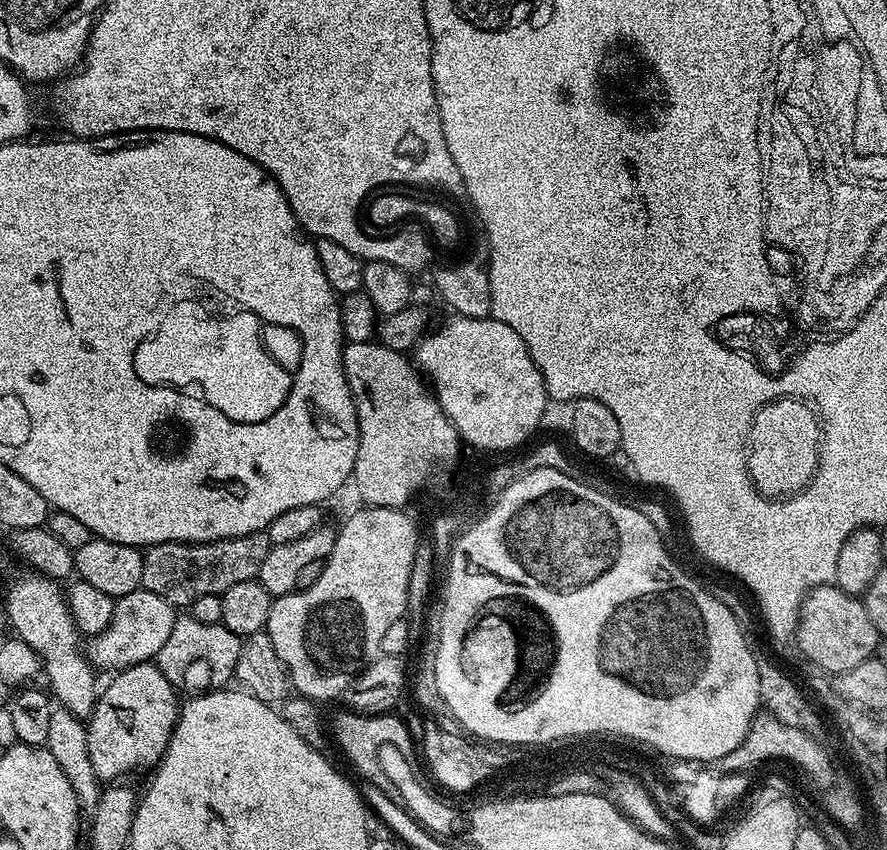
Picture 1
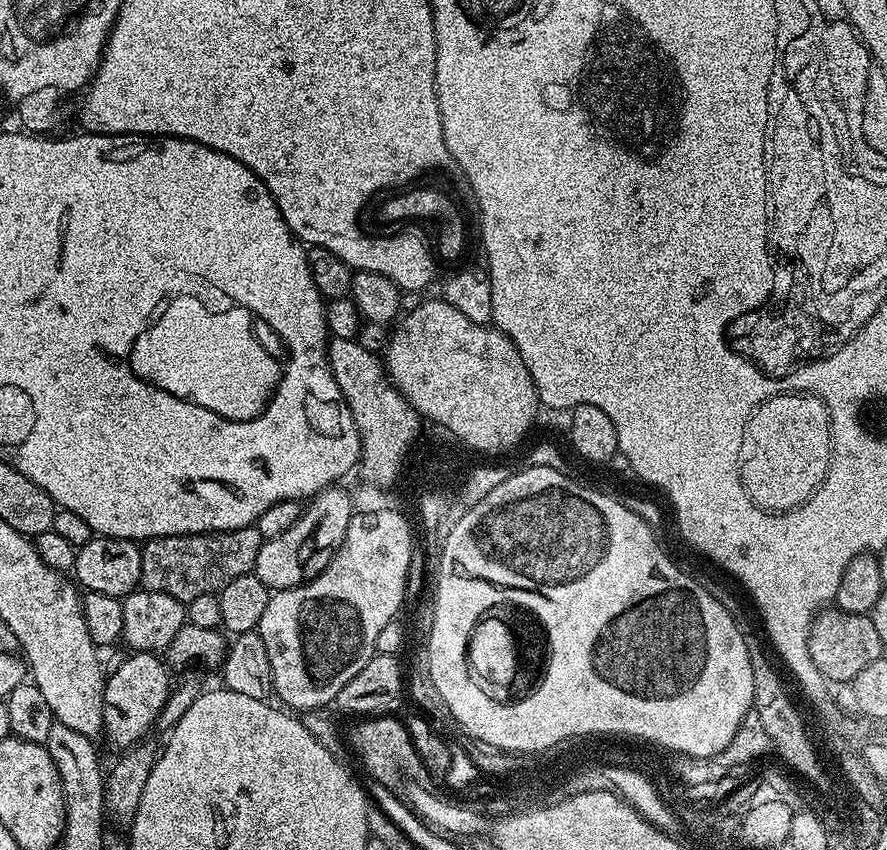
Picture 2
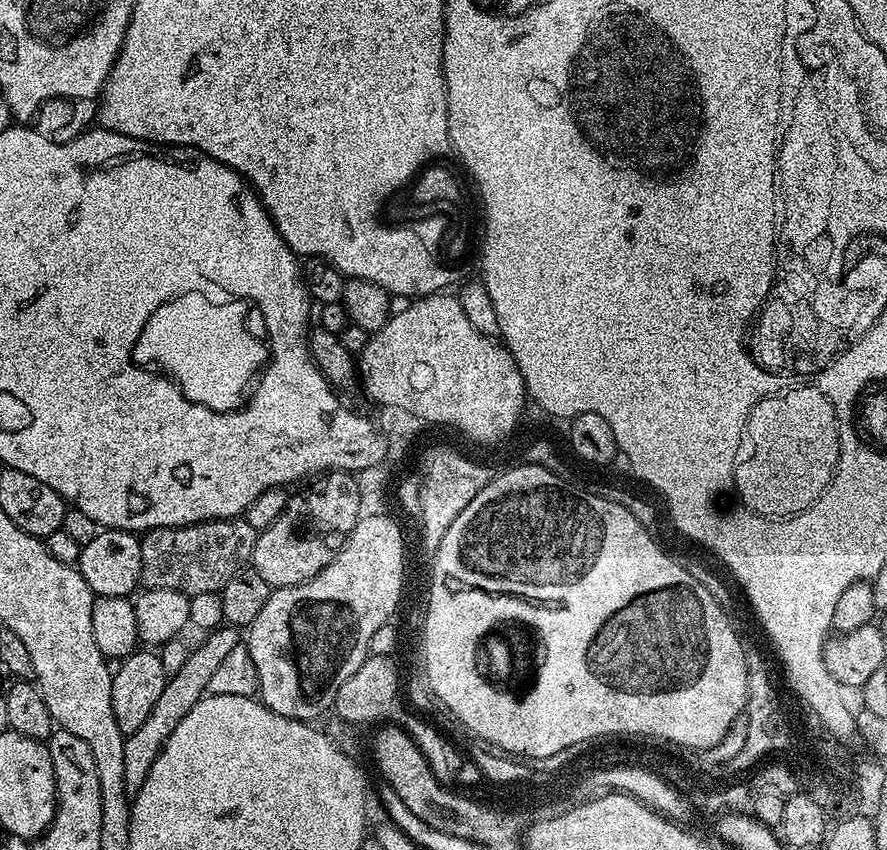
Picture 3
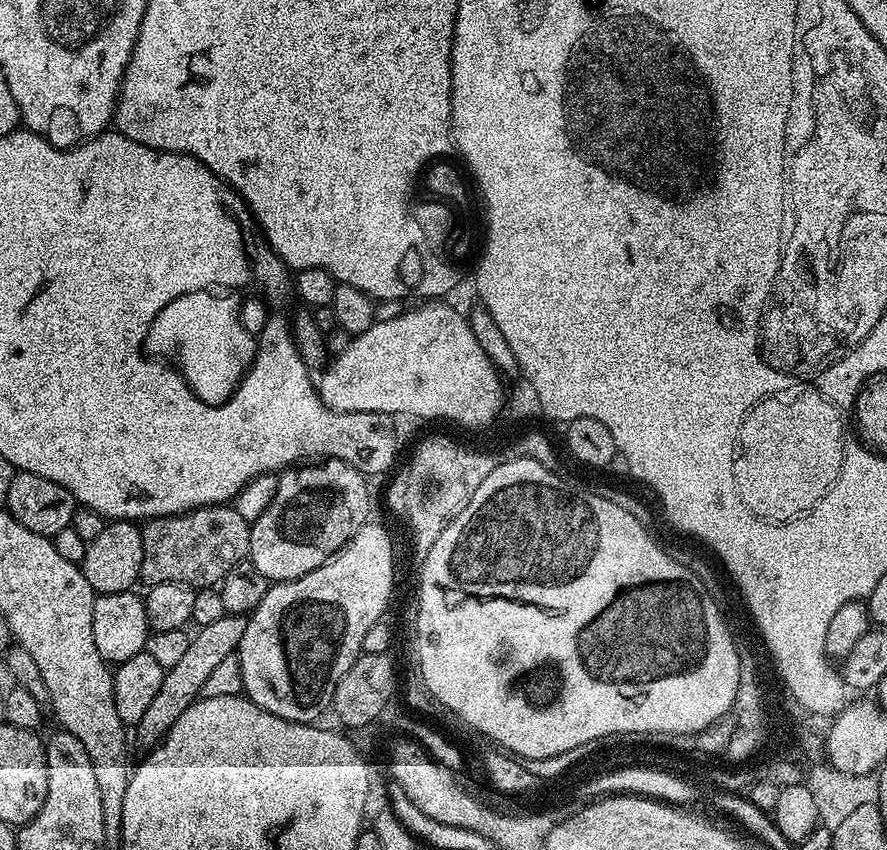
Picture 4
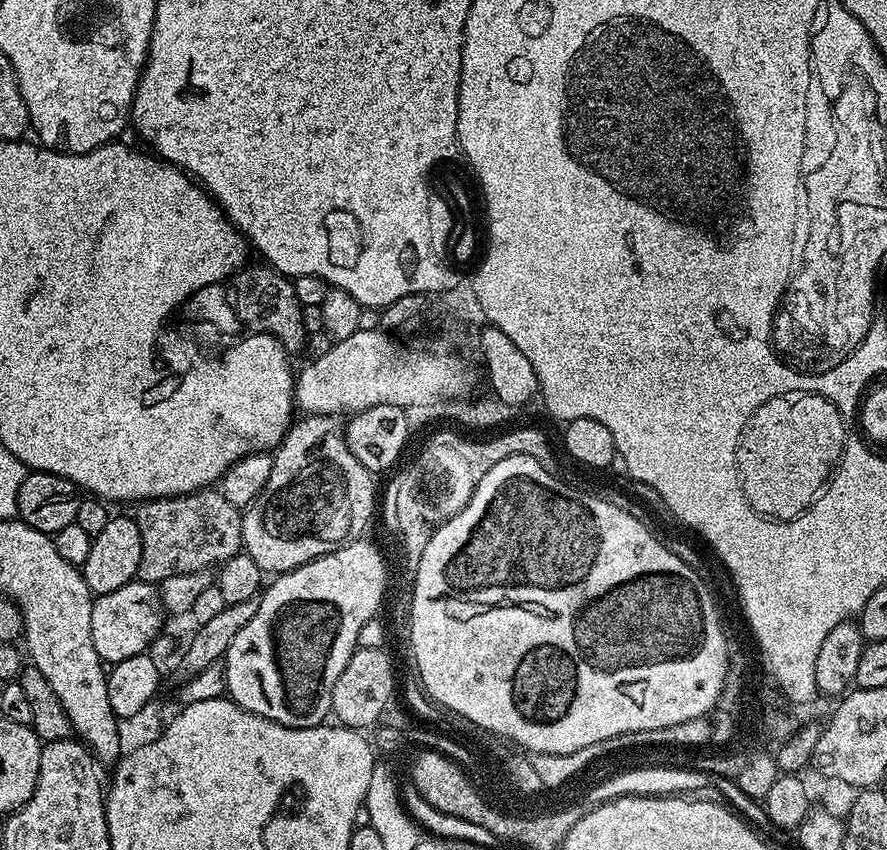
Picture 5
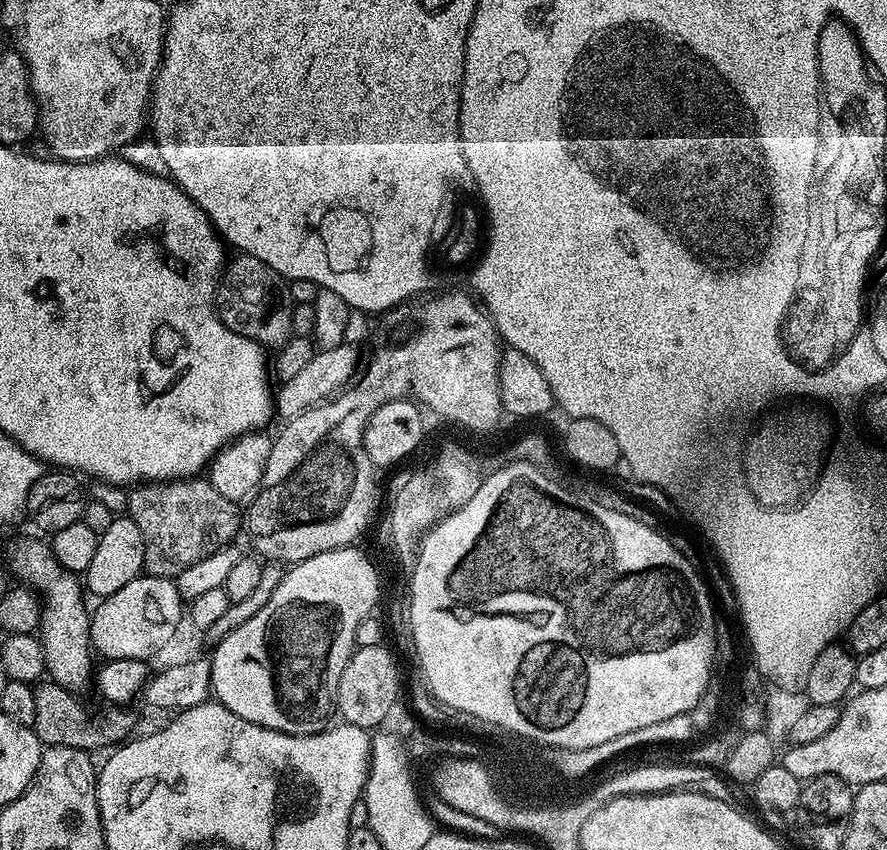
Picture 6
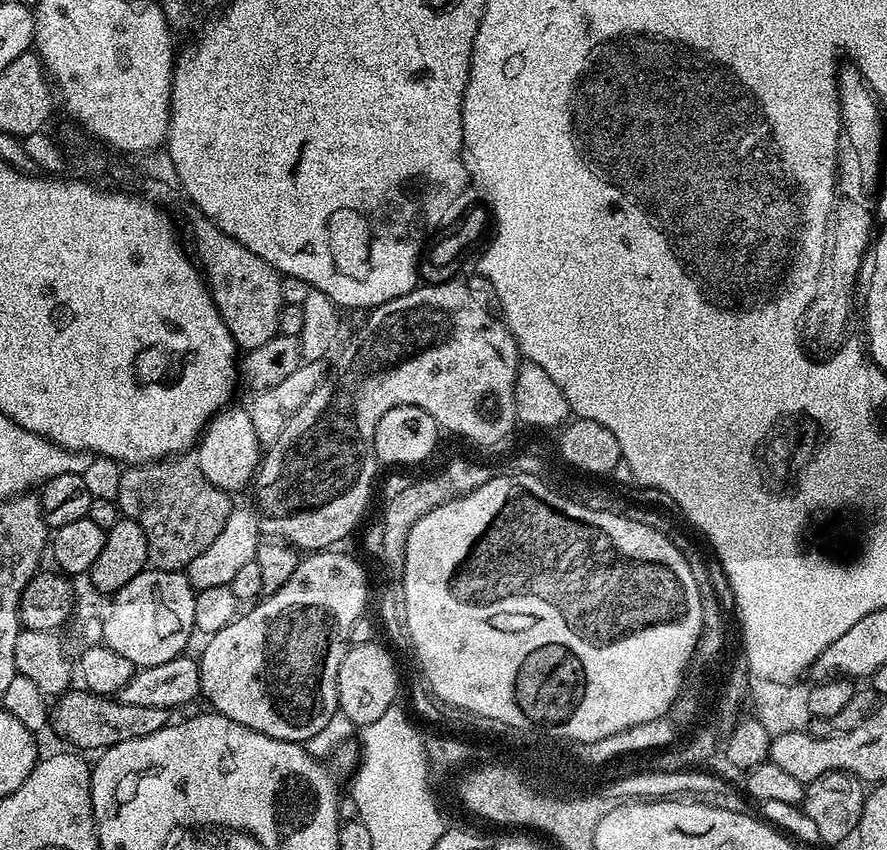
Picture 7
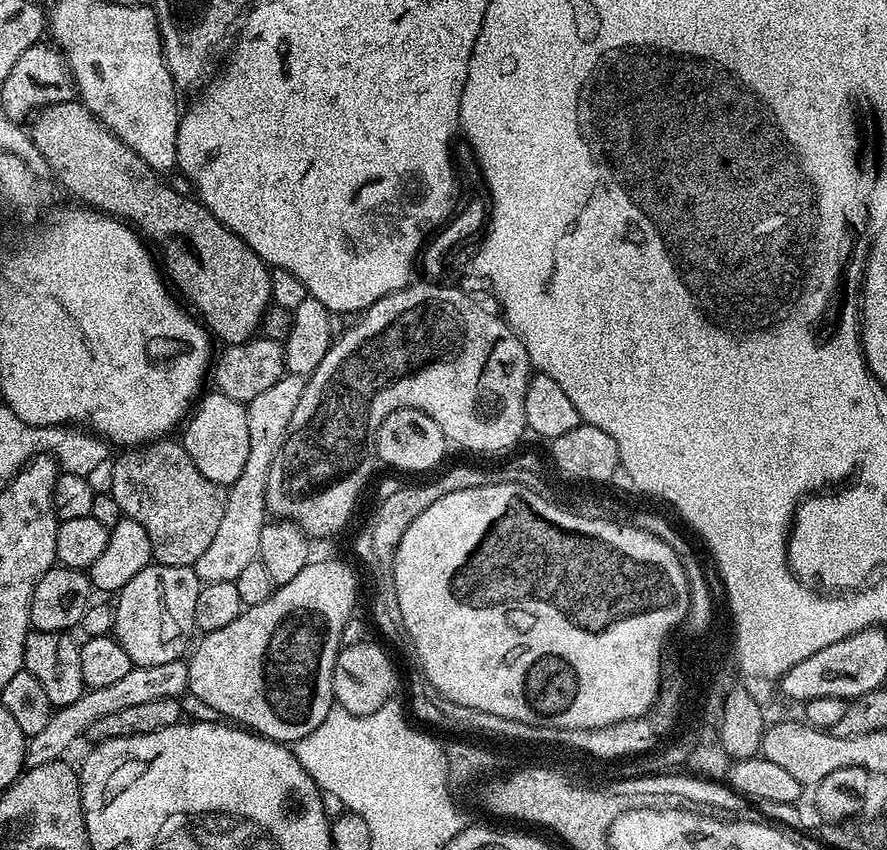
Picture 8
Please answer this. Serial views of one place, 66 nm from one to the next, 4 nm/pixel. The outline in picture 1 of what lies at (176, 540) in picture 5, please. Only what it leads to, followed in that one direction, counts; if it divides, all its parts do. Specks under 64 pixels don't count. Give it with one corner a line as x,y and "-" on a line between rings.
267,531
229,540
211,540
208,544
154,544
144,552
140,587
158,594
158,598
166,598
166,602
170,602
173,608
184,610
198,602
198,598
206,598
206,594
223,596
226,590
230,590
230,586
257,579
262,570
262,562
266,562
266,554
270,554
273,547
274,542
268,537

